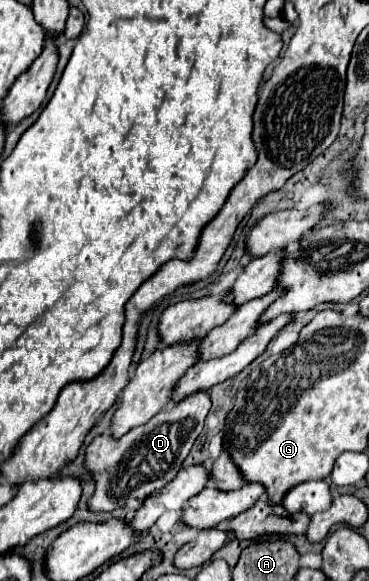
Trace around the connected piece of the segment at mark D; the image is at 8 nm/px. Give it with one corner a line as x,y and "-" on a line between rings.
197,393
197,395
187,397
187,401
181,401
181,403
175,403
171,407
163,409
161,413
151,417
151,421
131,429
121,439
113,439
111,435
95,437
93,443
85,449
85,461
83,461
85,469
91,473
91,477
95,481
95,491
93,491
91,499
87,501
87,509
93,511
93,513
115,511
115,509
125,507
127,499
145,499
145,497
153,495
155,491
163,489
167,485
167,481
173,481
175,475
181,471
183,461
187,459
197,435
201,433
203,421
205,421
209,409
211,409
209,395
207,393

